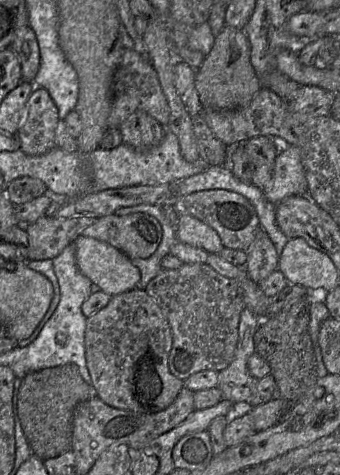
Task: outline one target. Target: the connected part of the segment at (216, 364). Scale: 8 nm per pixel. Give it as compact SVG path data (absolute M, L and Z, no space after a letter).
M183 263L177 269L162 269L145 288L146 293L163 311L172 332L172 347L168 356L170 372L184 381L204 370L222 371L233 359L238 341L240 313L245 307L236 279L217 273L206 263Z

